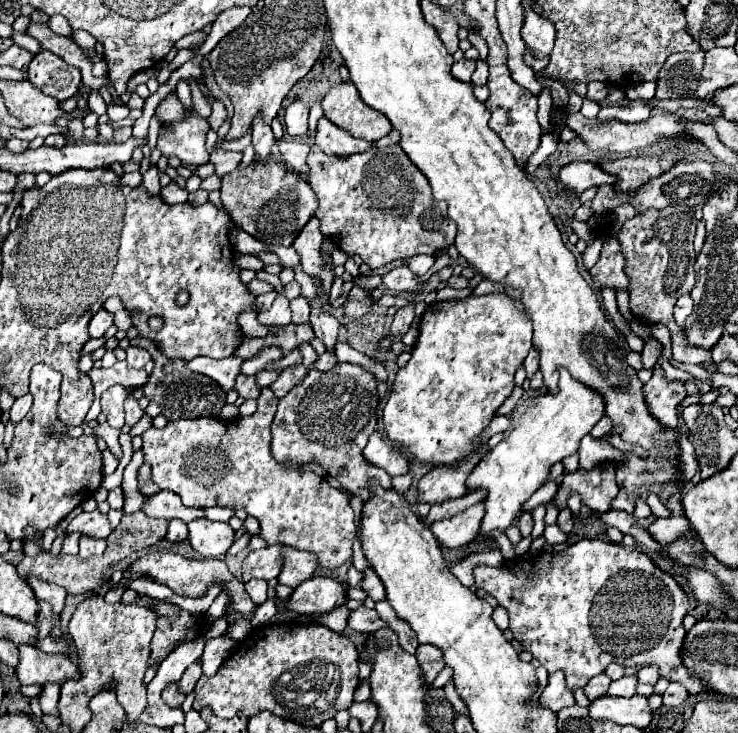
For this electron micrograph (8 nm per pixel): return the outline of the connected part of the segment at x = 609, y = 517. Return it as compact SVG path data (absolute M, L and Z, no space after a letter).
M612 510L602 516L602 522L606 526L614 526L624 534L634 536L638 540L638 544L650 548L652 552L658 552L658 544L654 544L654 540L650 540L650 536L646 536L646 530L644 530L646 524L650 524L650 520L654 520L654 516L650 516L646 520L638 520L634 514L628 514L622 510Z

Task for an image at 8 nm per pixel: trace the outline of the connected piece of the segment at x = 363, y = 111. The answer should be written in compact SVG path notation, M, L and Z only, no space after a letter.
M342 82L334 86L324 96L322 108L324 116L330 122L344 130L350 130L354 138L364 138L366 142L376 142L392 130L392 124L384 114L378 114L362 102L352 82Z

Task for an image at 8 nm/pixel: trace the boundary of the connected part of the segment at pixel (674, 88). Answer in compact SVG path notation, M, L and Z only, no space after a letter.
M698 50L668 56L656 78L656 98L676 100L694 92L704 68L704 54L704 50Z

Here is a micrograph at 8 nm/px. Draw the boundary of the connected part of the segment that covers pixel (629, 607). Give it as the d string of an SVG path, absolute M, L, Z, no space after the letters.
M584 538L562 552L524 554L512 570L506 566L478 566L474 568L474 578L474 586L478 590L490 594L496 598L498 606L508 610L510 630L522 648L528 650L548 670L548 674L562 670L570 690L586 686L592 676L602 674L612 662L632 666L636 670L656 666L660 676L670 682L680 682L690 694L698 694L702 690L702 684L698 684L698 680L694 680L694 676L690 676L680 662L680 648L686 636L682 620L688 610L688 596L670 574L654 566L652 560L636 548Z

